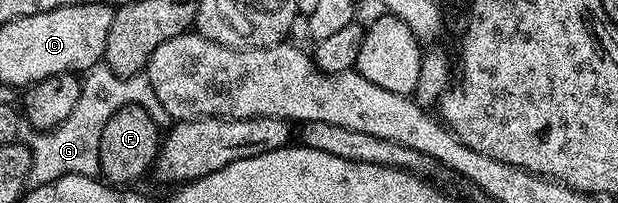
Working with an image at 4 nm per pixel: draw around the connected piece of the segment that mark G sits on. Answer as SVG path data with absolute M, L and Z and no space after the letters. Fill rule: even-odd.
M98 63L85 70L81 77L79 100L71 110L71 115L63 119L53 129L30 132L27 148L29 150L30 186L46 185L63 175L83 175L97 177L99 167L99 135L103 135L103 127L107 127L107 119L119 111L124 105L138 105L151 115L158 127L170 124L167 111L163 111L163 103L159 103L159 95L151 87L148 76L120 77L115 75L104 63Z

